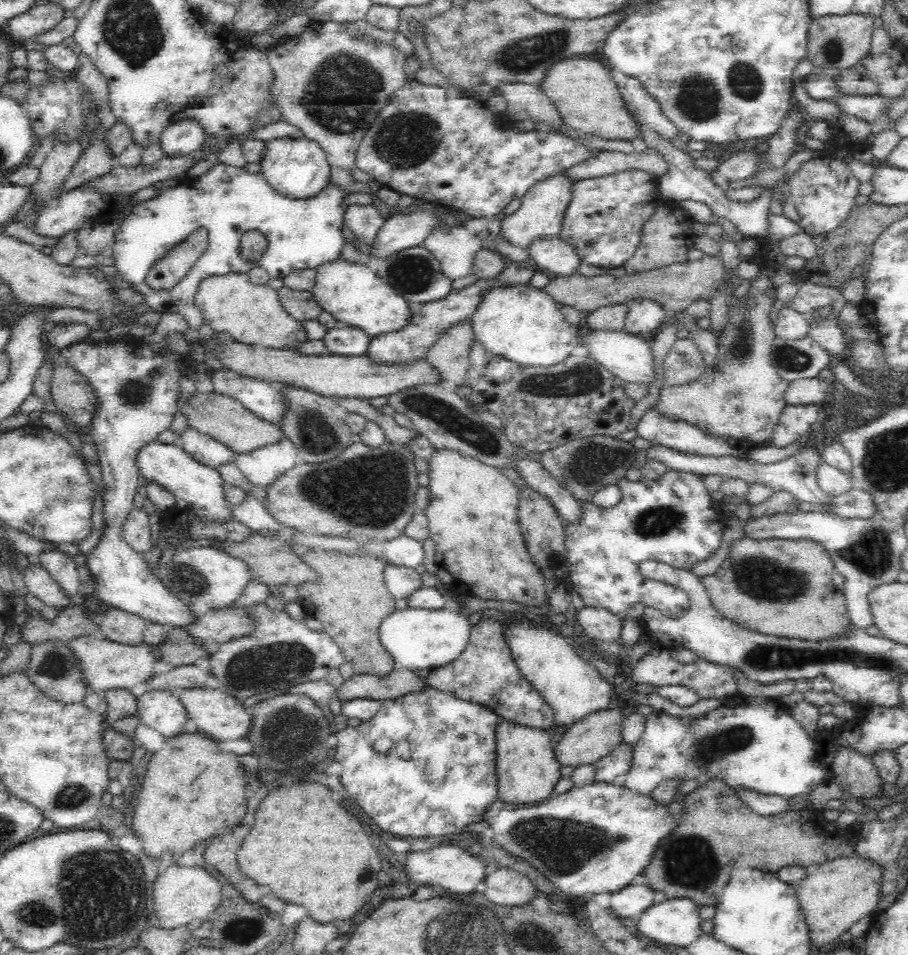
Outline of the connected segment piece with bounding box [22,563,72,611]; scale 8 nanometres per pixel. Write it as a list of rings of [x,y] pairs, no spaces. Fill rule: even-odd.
[[[30,563],[22,571],[29,592],[37,596],[42,602],[58,611],[66,609],[66,606],[72,606],[68,602],[68,595],[60,589],[60,585],[40,563]]]

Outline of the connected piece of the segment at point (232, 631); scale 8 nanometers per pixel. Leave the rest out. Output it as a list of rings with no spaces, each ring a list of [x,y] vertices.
[[[247,608],[209,610],[206,614],[198,616],[192,624],[178,627],[188,631],[196,645],[212,653],[218,645],[232,638],[240,638],[252,630],[252,621],[247,610]]]

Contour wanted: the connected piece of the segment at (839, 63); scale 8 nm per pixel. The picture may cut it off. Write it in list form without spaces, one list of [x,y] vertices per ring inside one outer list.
[[[862,12],[824,15],[811,19],[808,27],[807,58],[813,66],[830,70],[848,70],[867,56],[874,30],[882,27],[880,16]]]

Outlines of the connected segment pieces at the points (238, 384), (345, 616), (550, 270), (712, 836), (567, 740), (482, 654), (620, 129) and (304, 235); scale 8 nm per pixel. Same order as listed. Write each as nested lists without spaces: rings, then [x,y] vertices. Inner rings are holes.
[[[230,369],[211,372],[214,393],[238,400],[254,415],[268,422],[279,422],[285,414],[285,398],[268,381],[254,379]]]
[[[298,547],[294,553],[318,573],[318,580],[295,586],[306,616],[317,618],[323,624],[323,630],[343,650],[346,660],[353,666],[354,675],[386,676],[393,670],[394,661],[380,642],[378,628],[396,608],[394,597],[384,582],[384,561],[377,555],[346,554],[339,550],[314,551]]]
[[[557,235],[535,240],[528,250],[530,262],[537,270],[547,273],[551,278],[572,276],[578,273],[582,263],[574,247]]]
[[[716,778],[708,779],[705,784],[696,786],[692,792],[685,794],[680,802],[686,810],[684,818],[679,819],[674,832],[670,832],[658,842],[654,858],[642,872],[646,885],[652,890],[658,890],[660,894],[664,892],[666,899],[690,899],[699,907],[706,904],[715,905],[736,868],[754,868],[775,874],[786,866],[802,866],[811,870],[827,860],[857,856],[854,842],[850,844],[848,832],[844,829],[839,830],[836,821],[829,823],[822,810],[802,808],[799,811],[782,812],[778,816],[761,816],[754,813],[734,789]]]
[[[620,706],[615,709],[598,710],[584,716],[582,720],[569,726],[561,739],[553,743],[554,755],[560,766],[577,768],[584,764],[592,764],[610,754],[618,744],[622,743],[622,720],[623,715]]]
[[[482,619],[471,626],[466,648],[460,652],[460,656],[450,664],[429,670],[426,675],[425,683],[432,688],[482,704],[494,711],[500,719],[542,730],[555,725],[554,709],[518,671],[498,621]]]
[[[570,57],[546,70],[540,82],[543,98],[554,103],[566,127],[606,140],[636,140],[641,136],[634,117],[628,113],[620,87],[600,61],[588,57]]]
[[[214,163],[207,172],[195,176],[190,184],[166,186],[157,190],[157,194],[149,200],[135,204],[114,232],[113,264],[118,276],[129,283],[129,288],[142,293],[144,304],[152,310],[178,313],[186,319],[190,329],[200,329],[205,322],[194,302],[195,289],[200,280],[230,272],[247,273],[257,265],[244,262],[238,256],[238,242],[244,232],[260,230],[266,237],[267,250],[258,264],[268,271],[271,278],[288,276],[292,270],[315,269],[324,262],[340,257],[345,242],[340,231],[344,224],[342,198],[346,194],[348,192],[330,183],[316,196],[291,199],[276,192],[261,172],[250,173],[244,167]],[[198,229],[208,231],[209,243],[187,275],[167,291],[148,287],[145,280],[152,264]]]

